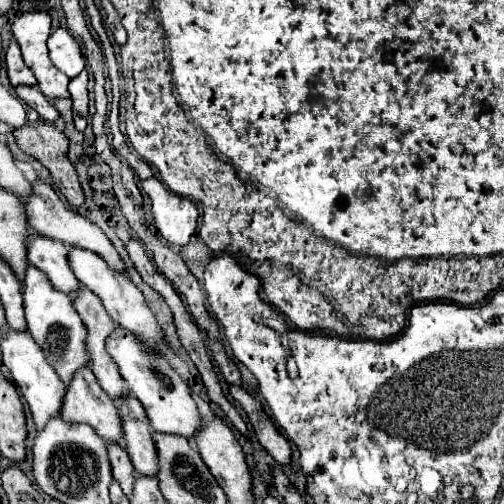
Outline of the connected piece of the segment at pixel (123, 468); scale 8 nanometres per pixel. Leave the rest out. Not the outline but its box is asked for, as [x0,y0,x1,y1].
[107,444,135,496]

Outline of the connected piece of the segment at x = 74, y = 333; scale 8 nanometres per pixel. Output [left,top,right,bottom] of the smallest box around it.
[23,266,89,384]

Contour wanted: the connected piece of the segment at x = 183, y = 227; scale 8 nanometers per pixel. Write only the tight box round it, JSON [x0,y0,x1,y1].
[141,178,199,246]

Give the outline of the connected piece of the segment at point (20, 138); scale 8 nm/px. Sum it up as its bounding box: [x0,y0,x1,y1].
[13,120,83,208]

